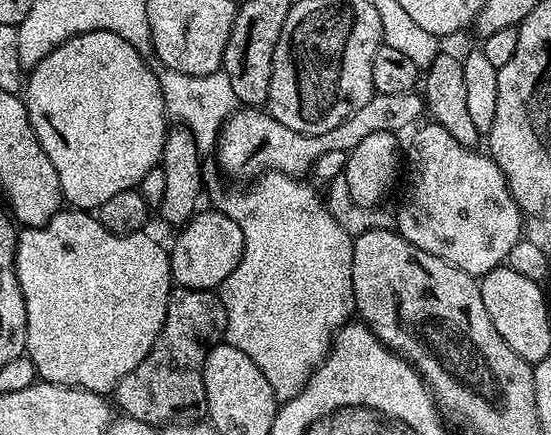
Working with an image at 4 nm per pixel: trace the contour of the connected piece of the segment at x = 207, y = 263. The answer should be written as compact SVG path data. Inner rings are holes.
M200 210L178 229L175 245L170 245L171 278L180 288L218 289L233 274L243 257L241 226L223 212Z

